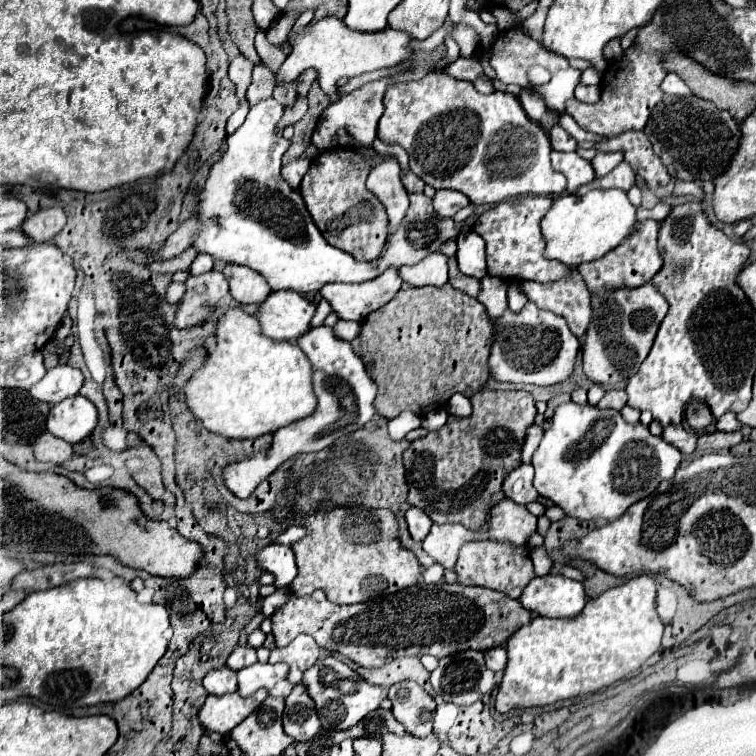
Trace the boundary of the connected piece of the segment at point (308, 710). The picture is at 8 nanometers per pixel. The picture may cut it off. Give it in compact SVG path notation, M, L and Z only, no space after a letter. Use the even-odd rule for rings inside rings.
M296 684L290 696L286 698L282 722L284 722L284 732L290 738L294 738L294 742L310 740L320 732L320 720L316 716L314 702L310 700L302 684Z

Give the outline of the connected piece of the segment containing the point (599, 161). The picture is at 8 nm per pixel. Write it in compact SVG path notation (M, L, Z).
M596 152L596 156L592 158L592 166L596 176L604 176L606 172L610 172L614 166L618 166L618 162L624 160L622 152Z

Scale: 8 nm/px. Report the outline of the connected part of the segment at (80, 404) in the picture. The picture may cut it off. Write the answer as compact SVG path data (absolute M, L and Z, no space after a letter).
M72 396L70 400L62 400L50 408L48 416L48 432L70 442L78 444L92 434L98 424L96 406L84 396Z

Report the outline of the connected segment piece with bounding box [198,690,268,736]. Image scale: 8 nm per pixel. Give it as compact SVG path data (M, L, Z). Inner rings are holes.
M258 690L250 698L242 698L238 692L224 696L208 696L198 712L198 718L208 732L218 732L224 736L244 718L248 718L266 700L266 696L268 690Z

